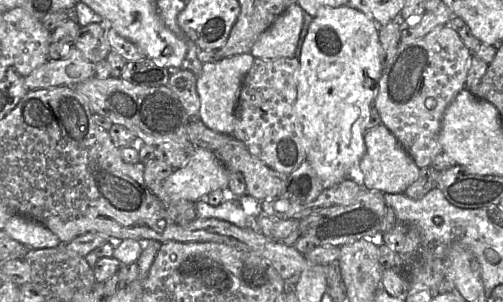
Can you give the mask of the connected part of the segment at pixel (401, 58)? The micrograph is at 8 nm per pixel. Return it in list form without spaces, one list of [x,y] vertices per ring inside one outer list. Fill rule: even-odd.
[[[441,26],[416,41],[399,44],[391,60],[384,64],[373,108],[378,111],[381,123],[393,133],[420,169],[431,167],[433,159],[443,152],[439,142],[442,117],[456,95],[465,88],[472,56],[456,30]]]

